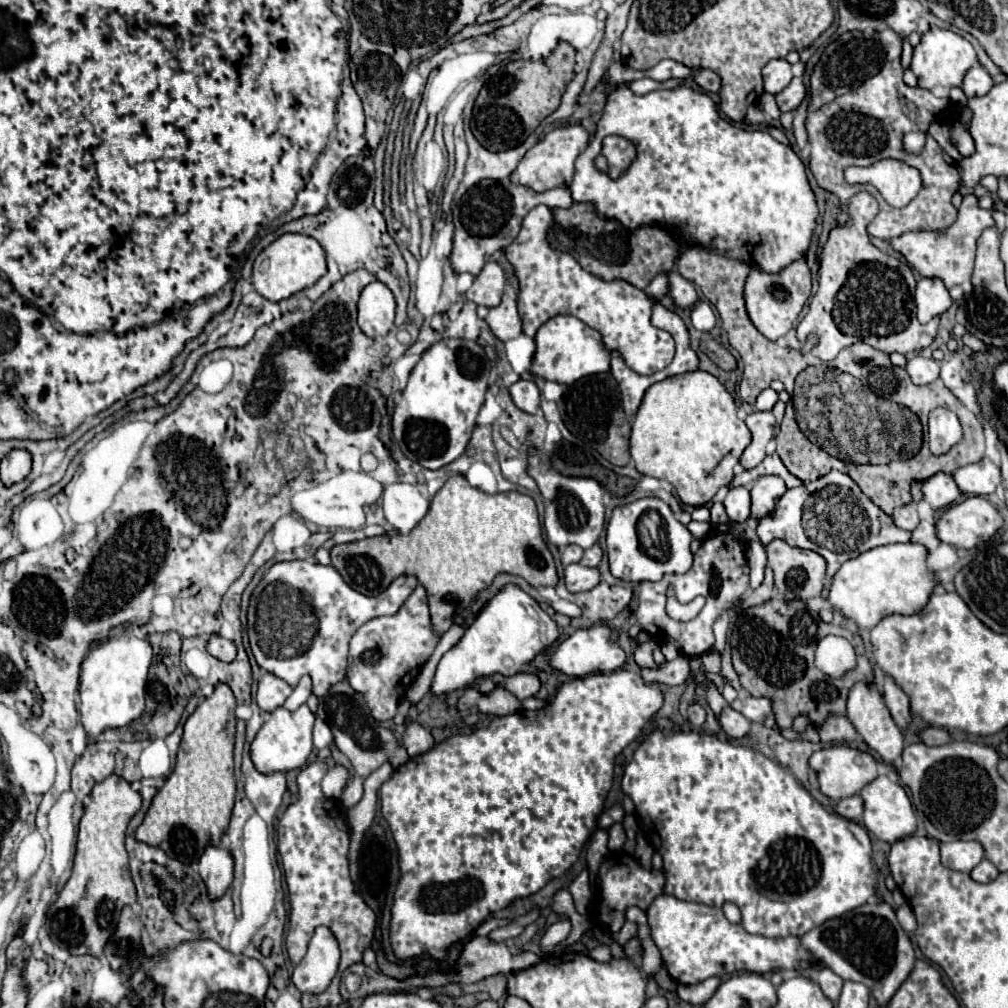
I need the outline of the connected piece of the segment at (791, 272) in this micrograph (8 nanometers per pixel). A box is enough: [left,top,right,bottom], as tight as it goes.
[743,258,811,340]

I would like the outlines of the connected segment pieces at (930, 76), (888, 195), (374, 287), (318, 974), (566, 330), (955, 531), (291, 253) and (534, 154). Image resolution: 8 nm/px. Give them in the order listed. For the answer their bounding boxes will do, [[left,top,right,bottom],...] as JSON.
[[911,28,977,90],[845,160,922,206],[357,280,395,338],[291,926,339,994],[531,316,609,384],[937,496,1003,548],[251,234,327,302],[517,124,589,192]]

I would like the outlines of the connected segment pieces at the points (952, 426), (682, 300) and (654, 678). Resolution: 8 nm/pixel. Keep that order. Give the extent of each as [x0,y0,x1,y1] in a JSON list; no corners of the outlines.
[[929,408,963,454],[669,270,697,308],[641,656,691,686]]

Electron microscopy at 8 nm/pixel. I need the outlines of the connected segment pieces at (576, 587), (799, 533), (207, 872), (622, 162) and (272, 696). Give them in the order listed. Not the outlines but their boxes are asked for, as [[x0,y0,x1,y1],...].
[[565,564,601,592],[755,470,911,600],[199,846,233,900],[601,136,637,180],[255,674,293,712]]

